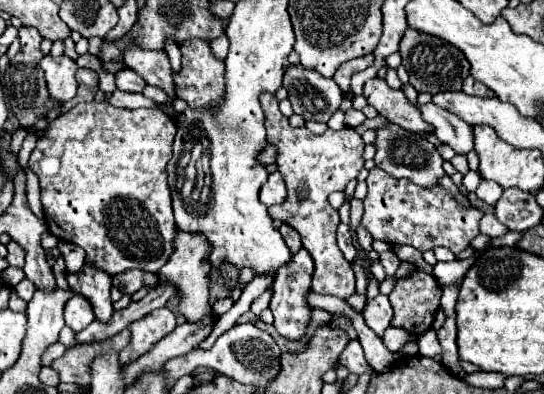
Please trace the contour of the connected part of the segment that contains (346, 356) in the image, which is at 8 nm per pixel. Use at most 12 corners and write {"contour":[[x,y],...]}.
{"contour":[[357,338],[339,356],[339,364],[355,374],[369,368]]}

